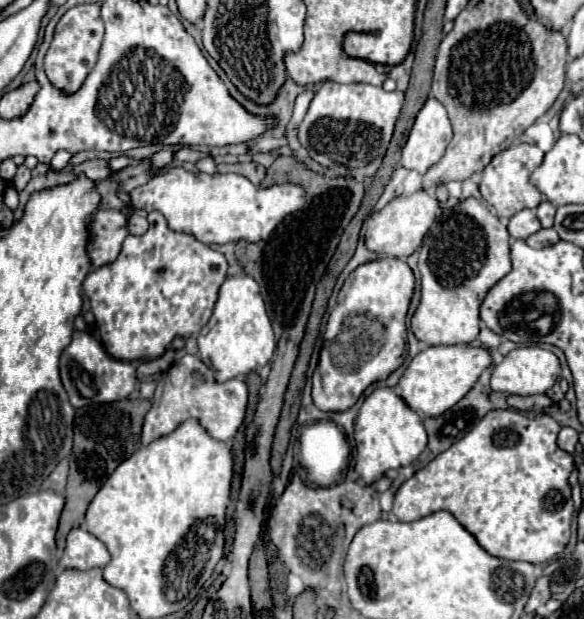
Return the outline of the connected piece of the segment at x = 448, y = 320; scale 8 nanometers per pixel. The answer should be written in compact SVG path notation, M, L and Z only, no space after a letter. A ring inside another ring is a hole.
M466 198L452 206L452 210L444 216L440 216L432 232L428 230L420 258L418 258L418 268L420 268L420 304L416 312L412 314L410 328L414 336L420 342L426 342L428 346L438 346L438 344L470 344L478 332L480 332L480 304L486 296L486 292L510 272L510 236L506 226L498 220L496 214L488 210L488 206L482 200L476 198Z

